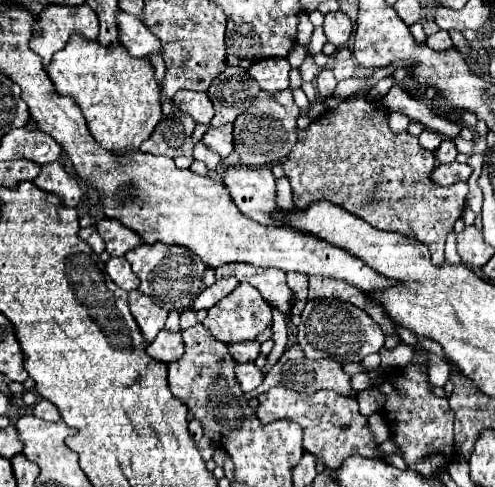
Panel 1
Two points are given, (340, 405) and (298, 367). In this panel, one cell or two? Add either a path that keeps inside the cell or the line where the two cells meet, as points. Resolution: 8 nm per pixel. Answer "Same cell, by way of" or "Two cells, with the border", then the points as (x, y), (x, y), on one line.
Two cells, with the border (267, 391), (273, 386), (284, 384), (298, 393), (308, 395), (313, 395), (321, 390), (332, 390), (347, 396), (354, 395)

